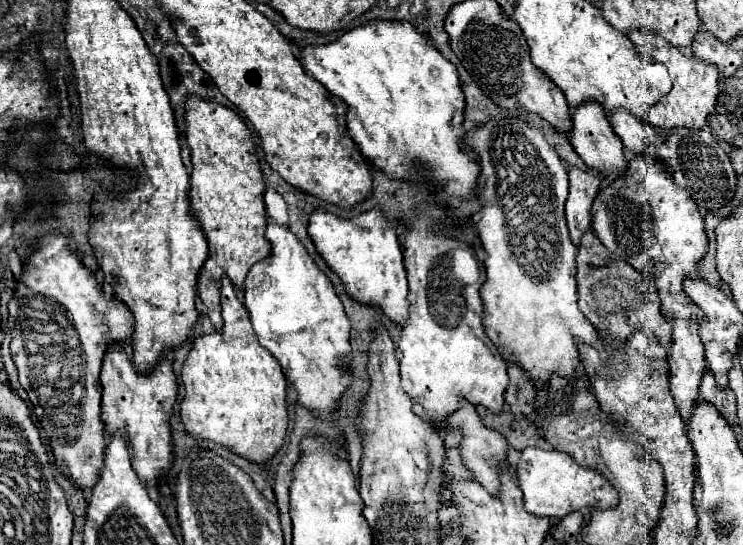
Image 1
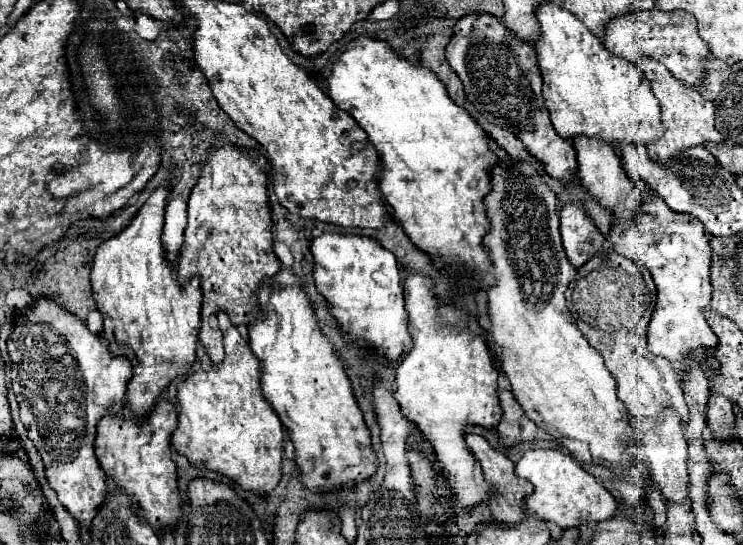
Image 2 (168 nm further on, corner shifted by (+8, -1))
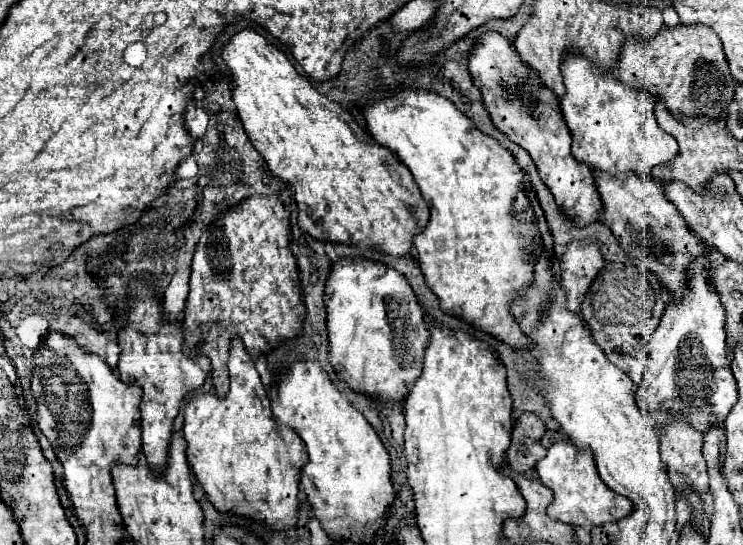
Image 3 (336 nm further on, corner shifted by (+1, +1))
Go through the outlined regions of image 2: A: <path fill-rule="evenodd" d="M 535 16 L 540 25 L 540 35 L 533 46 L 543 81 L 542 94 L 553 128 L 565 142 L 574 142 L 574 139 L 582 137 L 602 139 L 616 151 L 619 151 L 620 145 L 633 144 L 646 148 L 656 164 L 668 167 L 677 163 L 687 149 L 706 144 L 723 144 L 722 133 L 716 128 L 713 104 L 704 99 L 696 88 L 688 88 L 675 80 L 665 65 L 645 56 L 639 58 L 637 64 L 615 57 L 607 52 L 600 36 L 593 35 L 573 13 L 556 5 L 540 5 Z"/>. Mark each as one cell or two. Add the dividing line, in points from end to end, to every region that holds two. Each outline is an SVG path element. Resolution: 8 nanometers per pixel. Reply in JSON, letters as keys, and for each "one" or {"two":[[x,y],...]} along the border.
{"A":{"two":[[637,64],[658,102],[659,119],[664,129],[661,138],[646,148]]}}

